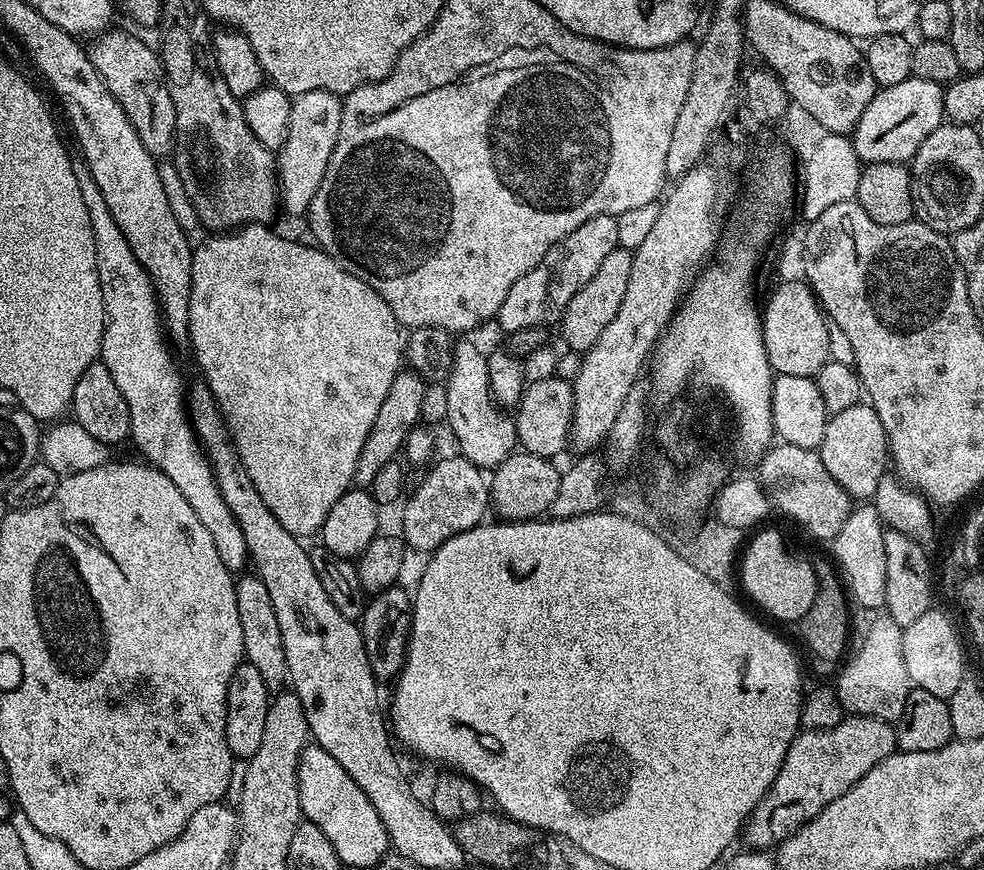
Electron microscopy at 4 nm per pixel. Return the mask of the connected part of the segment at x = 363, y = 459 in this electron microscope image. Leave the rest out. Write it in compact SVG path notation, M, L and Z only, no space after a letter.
M401 370L390 382L390 394L382 398L382 406L376 411L374 426L368 429L366 442L360 445L358 466L354 470L357 485L371 486L378 470L386 466L386 462L397 459L401 455L408 433L421 423L422 398L426 381L411 370Z

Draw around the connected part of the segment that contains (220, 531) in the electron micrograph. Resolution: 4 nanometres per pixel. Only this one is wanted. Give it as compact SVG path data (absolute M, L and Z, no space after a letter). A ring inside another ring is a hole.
M76 158L72 161L72 169L74 178L78 178L78 190L82 190L82 202L86 202L86 210L90 214L94 230L94 258L98 258L98 282L102 286L104 337L98 360L110 370L114 386L118 386L118 390L122 390L122 398L126 398L132 427L131 443L136 443L137 450L145 455L143 457L147 463L162 474L166 474L166 478L170 478L170 482L174 482L174 486L182 490L182 498L186 498L186 502L194 506L194 514L198 514L202 526L210 530L210 538L214 538L214 546L218 546L222 562L233 574L239 573L241 571L239 568L249 563L246 538L242 536L242 526L238 526L234 514L230 512L230 506L226 506L226 498L222 498L216 474L210 466L207 454L200 446L196 431L192 428L192 421L188 418L186 383L184 384L183 378L180 377L180 368L172 357L173 349L166 339L160 304L156 300L156 288L150 282L146 270L138 262L134 250L130 250L122 230L118 230L118 222L114 222L110 206L106 206L106 198L102 198L102 190L98 190L98 182L94 182L88 165L83 159Z

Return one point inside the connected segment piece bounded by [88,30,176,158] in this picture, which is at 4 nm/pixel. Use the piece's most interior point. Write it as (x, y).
(132, 70)

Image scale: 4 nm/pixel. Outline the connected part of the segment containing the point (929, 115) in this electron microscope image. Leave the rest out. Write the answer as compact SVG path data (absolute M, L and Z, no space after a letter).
M914 75L908 76L906 82L898 82L898 86L880 88L850 134L858 158L864 164L894 162L907 165L912 161L922 142L926 142L926 138L945 123L944 89L945 85L936 80Z

